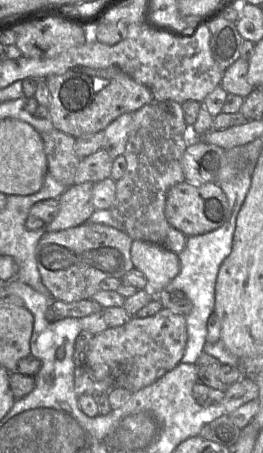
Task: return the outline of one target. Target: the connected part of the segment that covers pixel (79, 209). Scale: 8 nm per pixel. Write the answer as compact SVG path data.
M85 182L68 187L58 198L59 212L55 219L46 224L46 232L57 232L87 222L95 212L92 189L95 183Z

